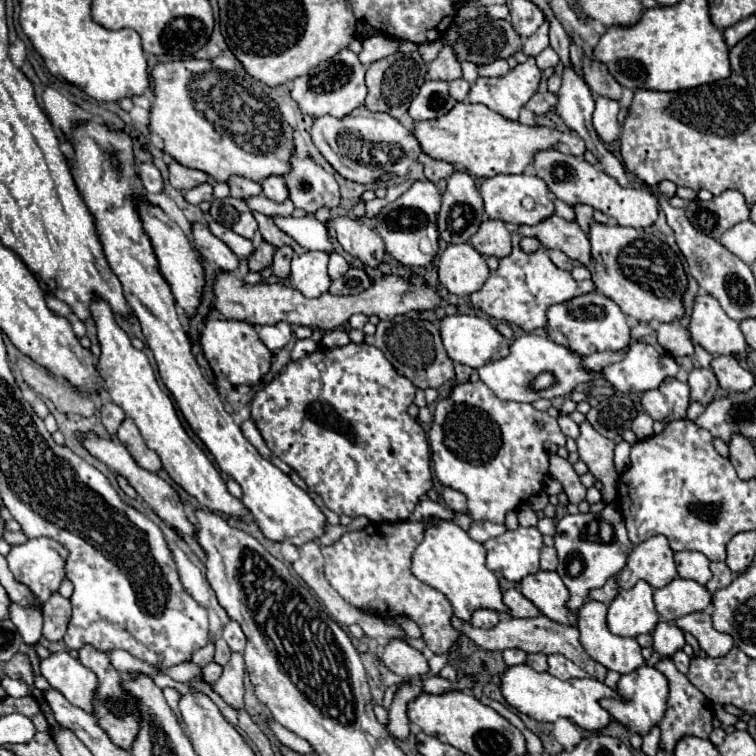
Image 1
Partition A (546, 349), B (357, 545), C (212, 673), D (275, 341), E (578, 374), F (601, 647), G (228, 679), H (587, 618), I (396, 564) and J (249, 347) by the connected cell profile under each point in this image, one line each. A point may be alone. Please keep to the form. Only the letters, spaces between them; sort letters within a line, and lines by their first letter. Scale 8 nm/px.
A E
B I
C
D
F H
G
J

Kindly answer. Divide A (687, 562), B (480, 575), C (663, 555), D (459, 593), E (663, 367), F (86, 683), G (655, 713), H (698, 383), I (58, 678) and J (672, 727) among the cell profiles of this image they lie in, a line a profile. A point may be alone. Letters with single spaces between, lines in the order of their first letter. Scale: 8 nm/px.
A
B D
C
E
F I
G
H
J

